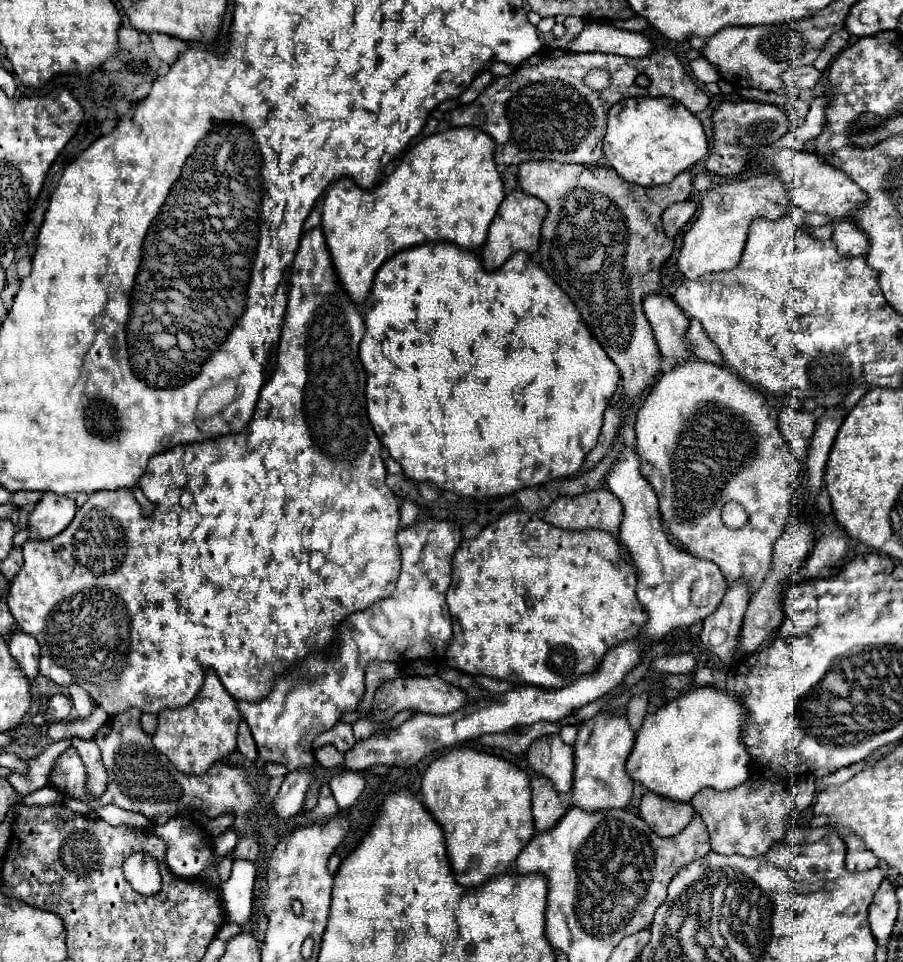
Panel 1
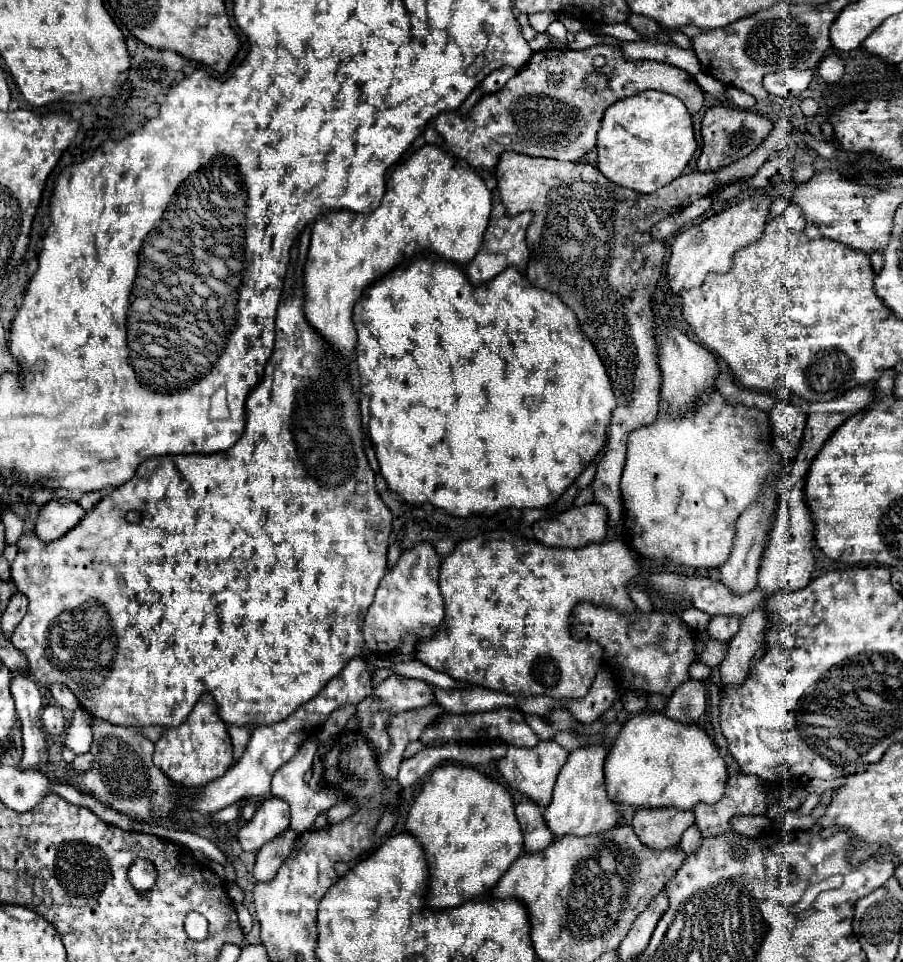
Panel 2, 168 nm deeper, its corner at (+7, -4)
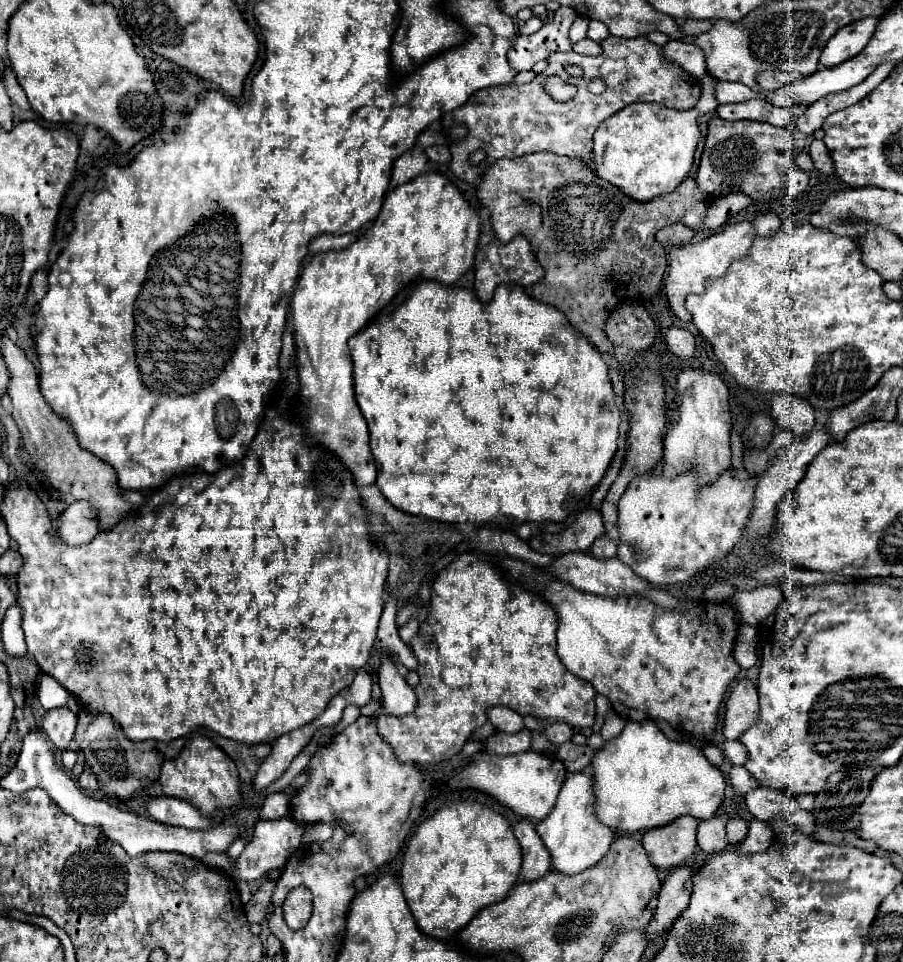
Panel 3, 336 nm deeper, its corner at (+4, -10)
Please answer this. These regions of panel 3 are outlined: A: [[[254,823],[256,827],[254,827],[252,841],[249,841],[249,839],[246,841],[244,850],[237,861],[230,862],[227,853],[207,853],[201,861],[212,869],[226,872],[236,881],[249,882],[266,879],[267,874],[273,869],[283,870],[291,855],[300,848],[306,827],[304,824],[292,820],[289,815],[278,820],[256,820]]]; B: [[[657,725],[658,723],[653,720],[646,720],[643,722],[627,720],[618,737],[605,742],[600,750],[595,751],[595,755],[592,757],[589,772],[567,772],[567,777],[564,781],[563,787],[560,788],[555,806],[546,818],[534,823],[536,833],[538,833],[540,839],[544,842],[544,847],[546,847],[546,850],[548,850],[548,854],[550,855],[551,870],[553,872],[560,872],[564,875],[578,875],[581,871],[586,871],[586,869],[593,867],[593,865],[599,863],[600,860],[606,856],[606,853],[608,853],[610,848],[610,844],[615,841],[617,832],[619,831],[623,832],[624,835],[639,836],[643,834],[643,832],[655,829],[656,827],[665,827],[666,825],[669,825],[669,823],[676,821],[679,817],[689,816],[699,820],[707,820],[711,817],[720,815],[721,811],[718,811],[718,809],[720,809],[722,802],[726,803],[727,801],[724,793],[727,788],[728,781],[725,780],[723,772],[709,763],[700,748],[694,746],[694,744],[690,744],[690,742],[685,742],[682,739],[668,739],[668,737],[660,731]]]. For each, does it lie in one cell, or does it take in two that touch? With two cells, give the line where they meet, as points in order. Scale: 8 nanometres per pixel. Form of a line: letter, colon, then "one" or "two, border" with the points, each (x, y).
A: one
B: two, border (589, 771), (593, 783), (593, 812), (601, 822), (609, 826), (616, 833)

